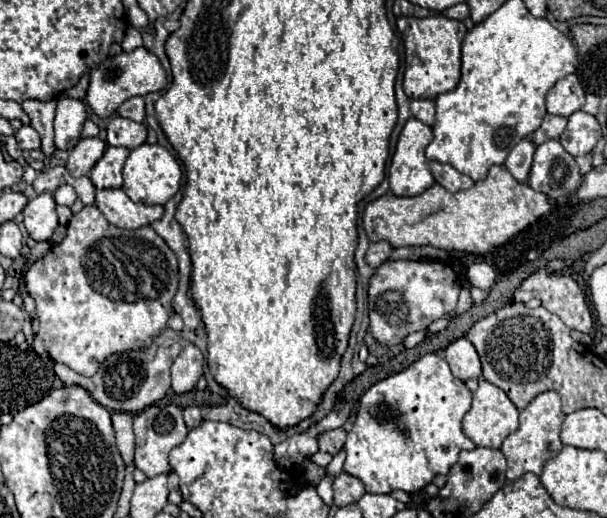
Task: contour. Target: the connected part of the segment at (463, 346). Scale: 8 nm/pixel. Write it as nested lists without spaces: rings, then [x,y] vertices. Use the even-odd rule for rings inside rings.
[[[466,337],[456,339],[452,345],[446,347],[444,353],[446,353],[446,361],[448,361],[454,377],[468,381],[468,379],[476,379],[482,375],[478,353]]]

